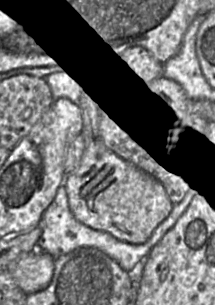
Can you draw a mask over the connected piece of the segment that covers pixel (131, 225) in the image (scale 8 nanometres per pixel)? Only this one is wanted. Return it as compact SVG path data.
M83 98L80 108L85 149L77 170L66 175L64 180L71 212L81 223L108 232L119 240L133 244L145 243L156 227L169 216L174 203L170 200L164 185L156 177L120 158L105 146L100 133L101 109L96 100Z

